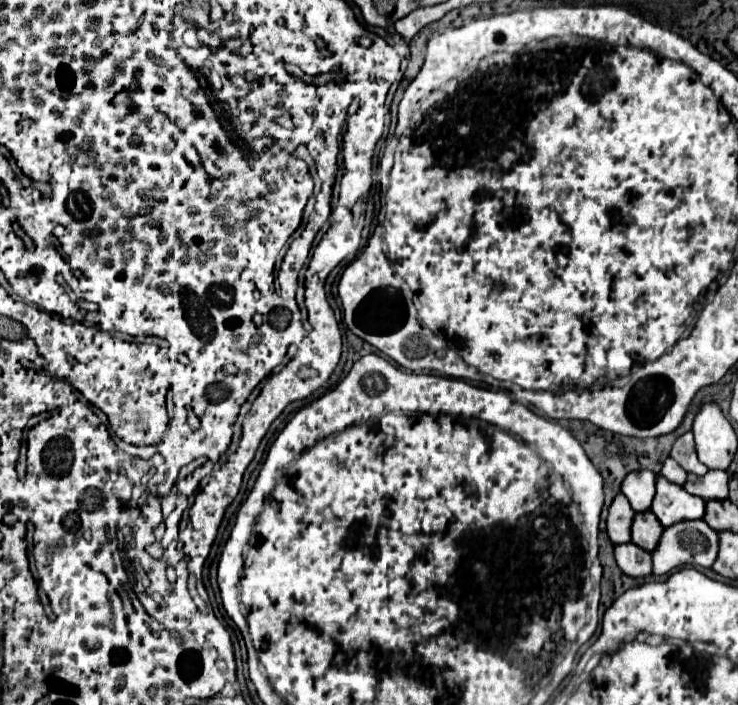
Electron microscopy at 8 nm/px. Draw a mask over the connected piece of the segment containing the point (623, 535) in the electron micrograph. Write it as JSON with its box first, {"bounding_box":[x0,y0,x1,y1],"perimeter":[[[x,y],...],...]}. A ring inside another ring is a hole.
{"bounding_box":[606,493,634,543],"perimeter":[[[616,493],[614,501],[608,507],[608,519],[606,519],[606,533],[612,543],[628,543],[628,529],[634,517],[634,509],[628,505],[628,499],[624,493]]]}

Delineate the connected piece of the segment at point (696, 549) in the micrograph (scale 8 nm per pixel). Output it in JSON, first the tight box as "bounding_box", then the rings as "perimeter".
{"bounding_box":[650,519,718,575],"perimeter":[[[702,519],[678,521],[670,527],[664,527],[656,549],[650,553],[652,555],[652,573],[654,575],[664,575],[664,573],[672,571],[674,567],[682,567],[682,565],[710,567],[712,561],[716,559],[716,549],[718,549],[716,531],[706,521],[702,521]]]}

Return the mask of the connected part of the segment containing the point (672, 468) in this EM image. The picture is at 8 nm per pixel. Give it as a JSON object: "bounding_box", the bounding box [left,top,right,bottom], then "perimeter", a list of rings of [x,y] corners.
{"bounding_box":[660,457,686,485],"perimeter":[[[668,457],[668,459],[664,461],[660,473],[662,473],[668,481],[674,481],[676,485],[684,485],[684,481],[686,481],[686,471],[684,471],[672,457]]]}

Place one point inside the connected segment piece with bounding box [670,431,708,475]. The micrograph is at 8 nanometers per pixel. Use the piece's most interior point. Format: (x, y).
(683, 451)

